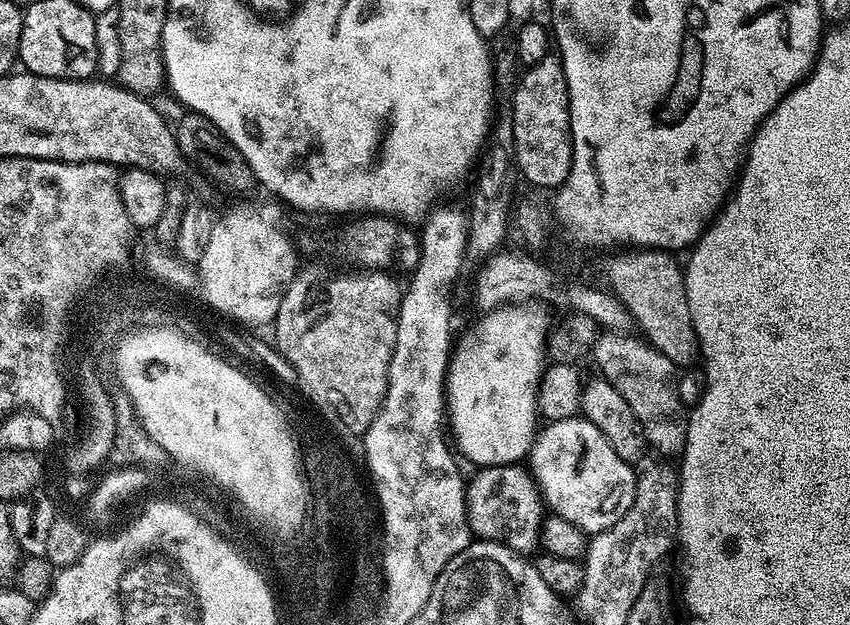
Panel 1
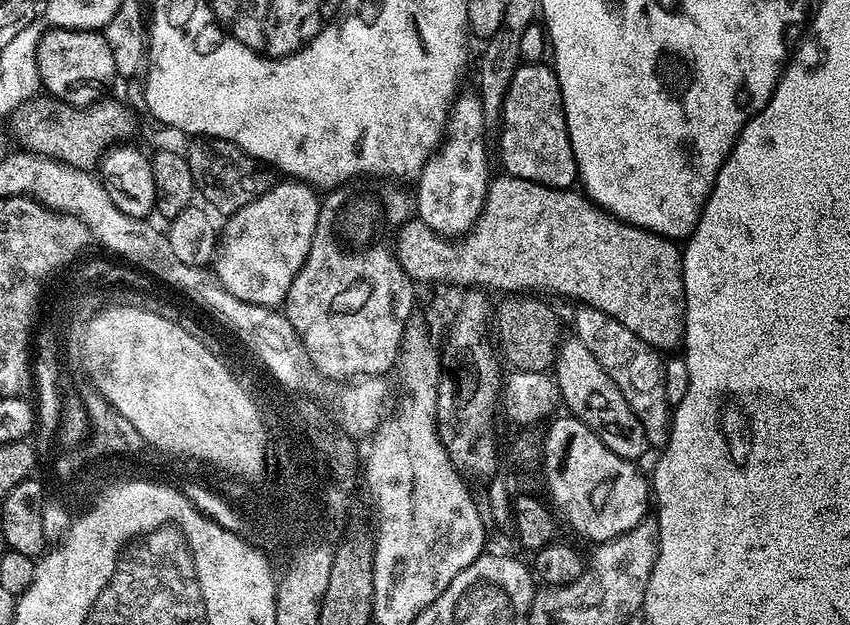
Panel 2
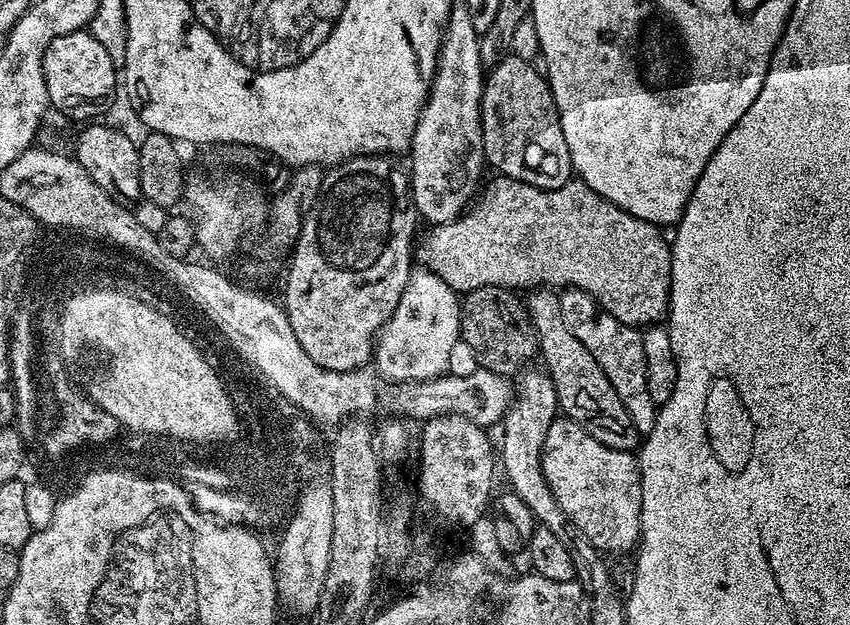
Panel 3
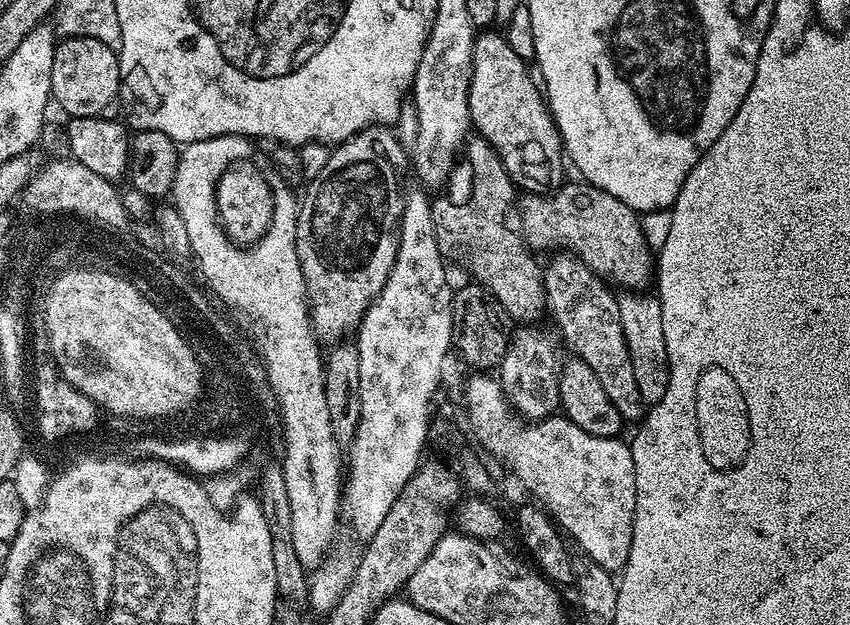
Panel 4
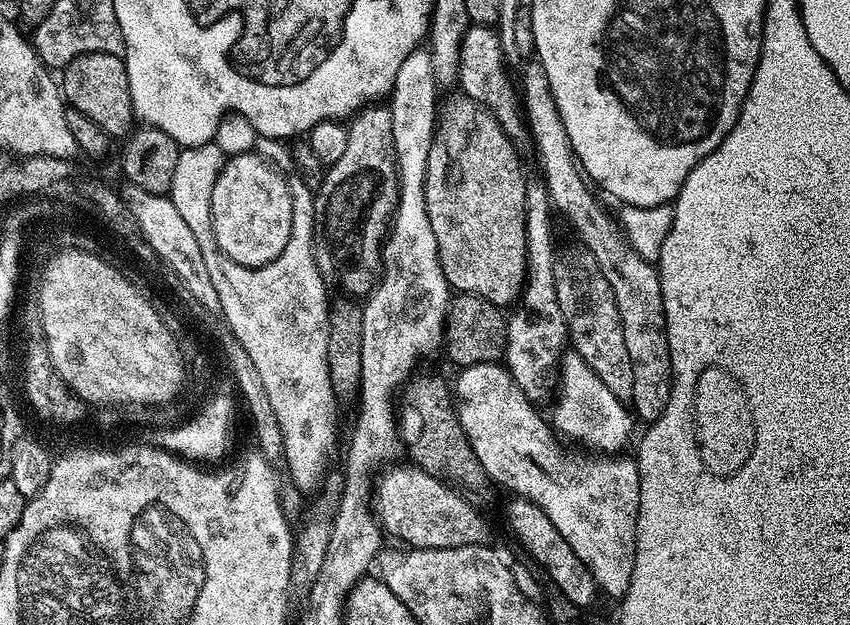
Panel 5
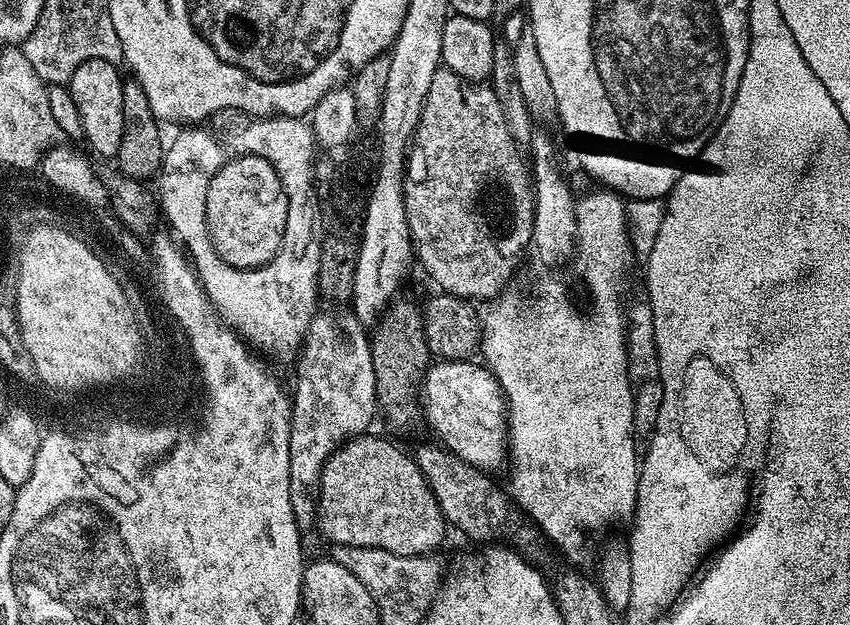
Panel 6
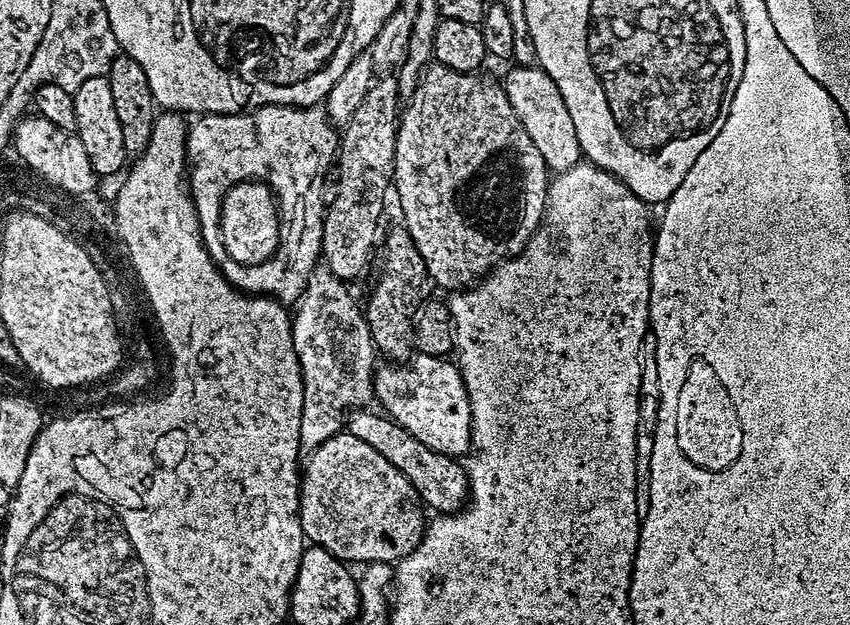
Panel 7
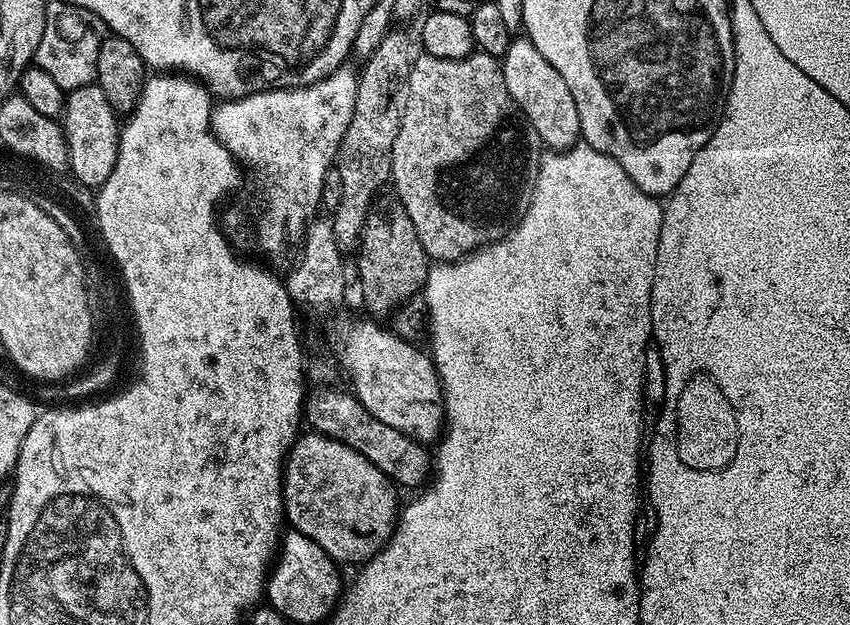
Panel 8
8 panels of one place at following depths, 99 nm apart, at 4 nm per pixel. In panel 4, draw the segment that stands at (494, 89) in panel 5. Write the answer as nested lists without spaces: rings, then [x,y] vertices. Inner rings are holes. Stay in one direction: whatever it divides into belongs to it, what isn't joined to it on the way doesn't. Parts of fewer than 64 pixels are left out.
[[[484,30],[481,31],[475,40],[474,44],[474,50],[471,54],[471,60],[472,60],[472,70],[471,70],[471,82],[470,86],[468,87],[468,97],[470,98],[470,122],[473,126],[473,129],[477,132],[477,135],[480,135],[483,137],[485,141],[491,147],[495,150],[496,153],[498,153],[500,161],[503,162],[503,166],[507,171],[508,176],[511,178],[512,183],[516,185],[517,189],[520,189],[521,191],[524,191],[528,194],[542,194],[546,191],[549,191],[552,187],[555,187],[557,185],[558,181],[561,181],[564,177],[564,164],[566,168],[566,162],[564,159],[564,151],[563,150],[508,150],[508,84],[531,84],[535,79],[533,78],[532,72],[529,72],[527,66],[527,61],[509,46],[508,40],[501,34],[494,33],[494,30]]]

